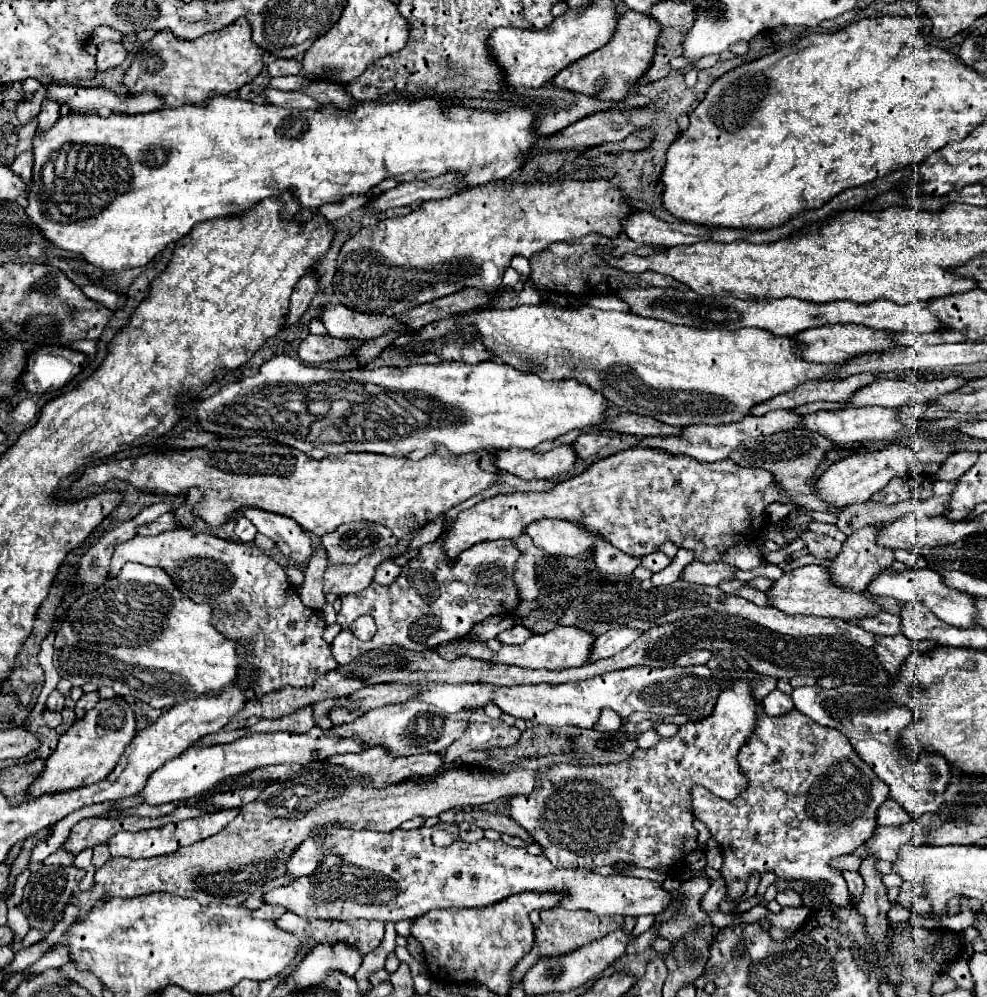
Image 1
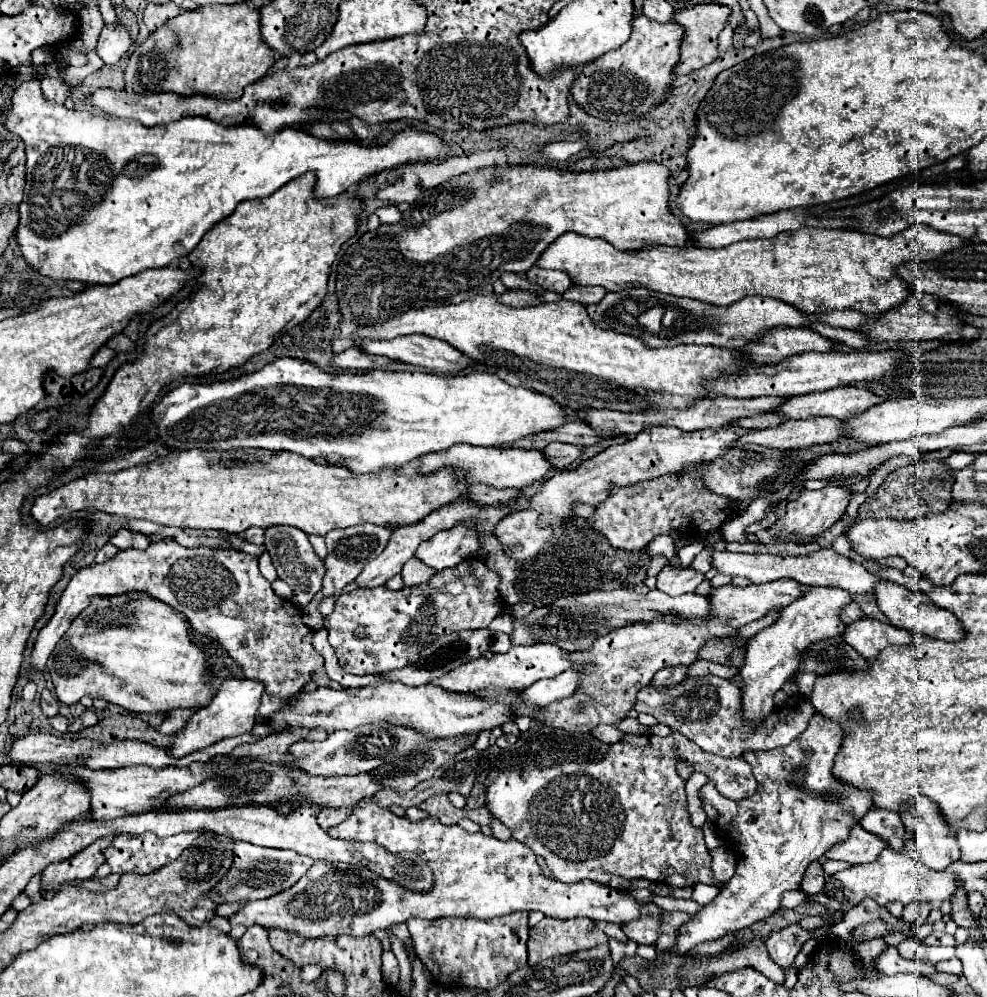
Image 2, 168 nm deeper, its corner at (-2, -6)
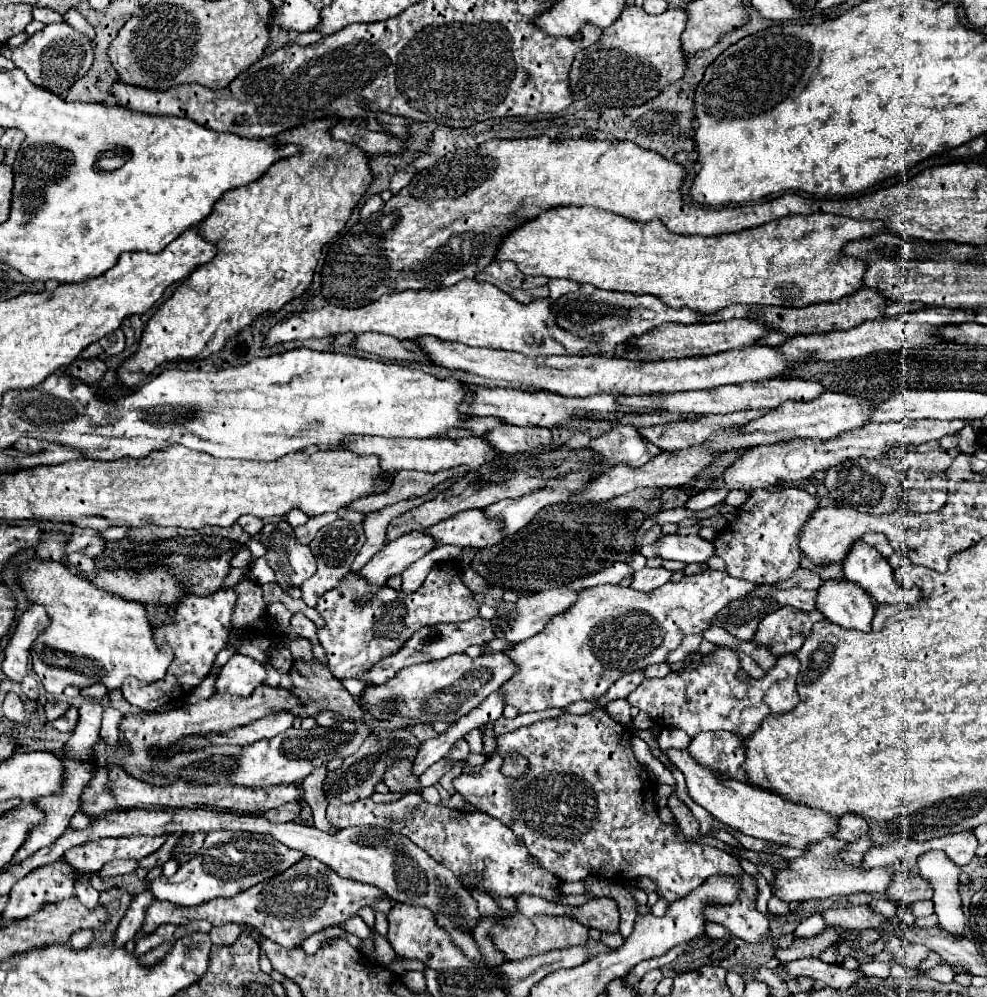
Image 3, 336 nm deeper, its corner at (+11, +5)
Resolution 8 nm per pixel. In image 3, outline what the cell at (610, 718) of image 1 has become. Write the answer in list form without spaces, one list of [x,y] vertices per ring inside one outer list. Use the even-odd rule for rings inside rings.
[[[707,569],[705,573],[683,577],[679,583],[669,581],[651,593],[639,593],[631,587],[621,585],[599,585],[583,589],[577,603],[573,603],[573,607],[569,607],[565,613],[555,615],[545,631],[533,635],[523,643],[517,643],[509,651],[509,657],[519,665],[519,671],[509,679],[509,683],[501,687],[505,691],[505,701],[507,705],[513,705],[519,715],[531,711],[545,711],[551,707],[567,707],[581,699],[597,701],[621,675],[641,669],[645,665],[663,663],[667,655],[675,651],[687,635],[707,631],[711,627],[711,621],[723,607],[727,607],[735,599],[743,599],[755,587],[757,583],[749,583],[743,579],[735,579],[729,573]]]

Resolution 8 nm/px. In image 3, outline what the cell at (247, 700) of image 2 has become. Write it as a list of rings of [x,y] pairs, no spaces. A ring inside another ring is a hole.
[[[235,653],[219,671],[215,681],[215,693],[229,693],[237,697],[249,697],[257,685],[265,681],[265,667],[245,655]]]

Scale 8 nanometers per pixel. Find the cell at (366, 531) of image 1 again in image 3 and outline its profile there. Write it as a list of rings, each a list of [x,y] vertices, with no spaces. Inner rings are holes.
[[[339,519],[339,521],[333,521],[331,525],[325,525],[317,531],[315,539],[309,543],[313,555],[317,555],[317,573],[307,579],[303,585],[301,585],[301,591],[303,591],[303,601],[309,605],[309,607],[315,607],[319,597],[329,591],[329,589],[335,589],[339,579],[345,577],[349,573],[349,565],[353,563],[353,559],[357,557],[357,553],[361,551],[361,547],[365,545],[365,531],[363,531],[363,523],[353,523],[353,521],[345,521],[345,519]]]

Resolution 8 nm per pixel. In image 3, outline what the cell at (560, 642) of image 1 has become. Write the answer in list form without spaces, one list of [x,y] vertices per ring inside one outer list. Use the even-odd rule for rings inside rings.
[[[507,651],[483,653],[475,659],[471,659],[465,653],[457,653],[441,661],[427,661],[405,667],[391,681],[383,685],[369,685],[367,691],[363,693],[363,699],[367,703],[367,711],[375,719],[389,719],[389,715],[385,715],[379,709],[379,705],[383,701],[391,701],[395,703],[393,713],[397,717],[419,719],[421,723],[431,723],[431,721],[453,723],[469,709],[477,707],[487,695],[501,689],[501,685],[507,683],[509,677],[513,677],[515,673],[517,673],[517,665],[513,663],[513,659],[509,659]]]

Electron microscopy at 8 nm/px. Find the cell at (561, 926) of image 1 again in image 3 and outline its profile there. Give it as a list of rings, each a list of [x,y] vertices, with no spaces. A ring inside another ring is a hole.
[[[521,913],[511,915],[507,919],[501,919],[493,931],[493,941],[499,951],[505,953],[507,961],[519,961],[529,955],[541,955],[551,949],[563,949],[571,945],[581,945],[589,941],[589,927],[583,923],[577,923],[575,919],[569,919],[569,915],[557,915],[557,917],[547,917],[547,915],[535,915],[535,917],[525,917]]]

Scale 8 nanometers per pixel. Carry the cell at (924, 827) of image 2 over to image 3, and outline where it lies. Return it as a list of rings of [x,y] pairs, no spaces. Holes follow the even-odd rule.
[[[927,851],[925,855],[921,855],[921,859],[917,859],[917,867],[921,877],[933,889],[939,927],[961,939],[965,931],[965,915],[957,881],[961,867],[957,867],[943,851]]]

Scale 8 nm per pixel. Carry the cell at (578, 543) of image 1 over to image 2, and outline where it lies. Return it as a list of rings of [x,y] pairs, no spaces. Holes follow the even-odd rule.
[[[516,510],[496,524],[494,536],[502,544],[506,556],[518,562],[534,558],[534,554],[554,538],[552,528],[540,528],[536,522],[538,514],[534,514],[534,510]]]

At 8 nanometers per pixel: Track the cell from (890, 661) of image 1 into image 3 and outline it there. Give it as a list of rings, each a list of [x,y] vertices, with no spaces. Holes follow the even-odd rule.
[[[825,581],[819,587],[817,609],[843,629],[871,631],[875,607],[871,597],[851,581]]]

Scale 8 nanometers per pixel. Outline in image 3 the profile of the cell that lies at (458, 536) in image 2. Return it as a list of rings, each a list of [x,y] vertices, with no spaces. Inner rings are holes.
[[[415,531],[415,533],[401,535],[399,539],[387,543],[359,571],[359,575],[363,575],[371,585],[381,585],[381,583],[385,585],[385,581],[391,575],[401,575],[403,569],[407,569],[413,561],[421,559],[435,547],[437,547],[437,541],[429,533]]]

